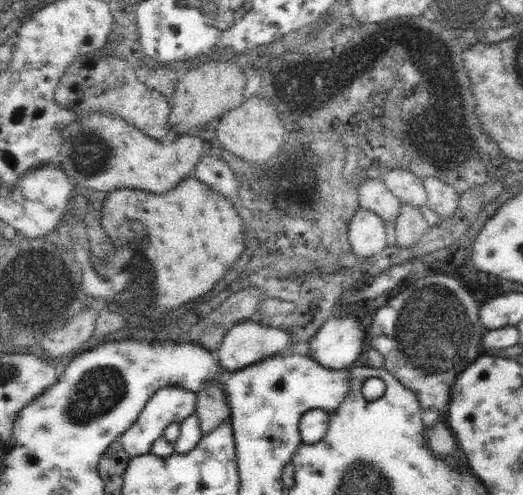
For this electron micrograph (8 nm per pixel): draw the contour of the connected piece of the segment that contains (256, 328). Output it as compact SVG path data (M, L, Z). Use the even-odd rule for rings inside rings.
M238 323L226 329L222 343L214 355L220 367L228 371L238 371L246 365L262 361L266 357L278 355L292 343L292 335L282 329L262 327L262 323Z

